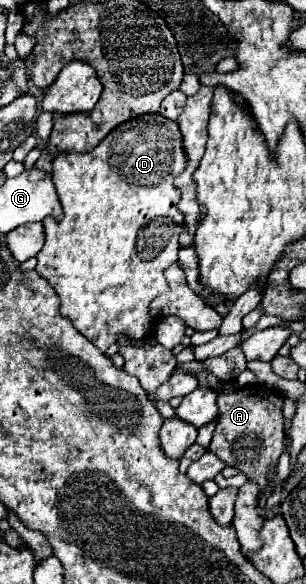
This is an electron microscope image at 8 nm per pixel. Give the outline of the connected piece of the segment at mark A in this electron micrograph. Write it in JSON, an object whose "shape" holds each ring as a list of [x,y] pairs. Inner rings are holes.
{"shape":[[[244,387],[227,395],[218,395],[218,426],[210,442],[210,452],[214,452],[228,466],[238,468],[248,480],[254,480],[260,492],[266,492],[270,464],[276,464],[284,450],[284,399],[280,395],[260,398],[256,390],[256,387]]]}

